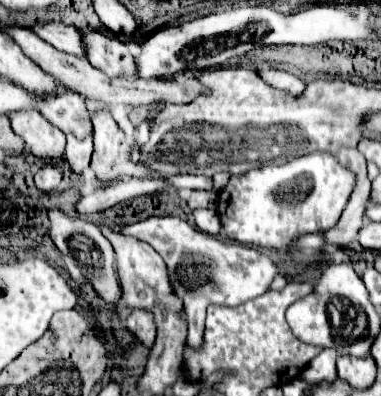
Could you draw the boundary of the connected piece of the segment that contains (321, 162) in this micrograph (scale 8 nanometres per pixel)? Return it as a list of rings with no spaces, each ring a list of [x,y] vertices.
[[[317,152],[283,166],[269,164],[233,176],[217,196],[217,214],[227,238],[287,254],[299,236],[327,232],[339,222],[353,186],[353,172],[345,170],[333,154]]]

